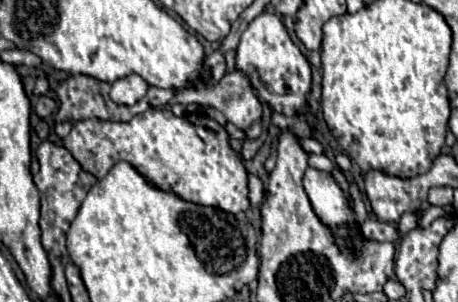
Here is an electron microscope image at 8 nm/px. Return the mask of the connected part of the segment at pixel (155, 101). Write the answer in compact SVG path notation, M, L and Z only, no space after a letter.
M148 87L146 99L148 99L150 107L164 107L164 105L168 105L168 101L172 99L172 95L176 95L176 91L172 91L172 89L160 89L160 87Z

